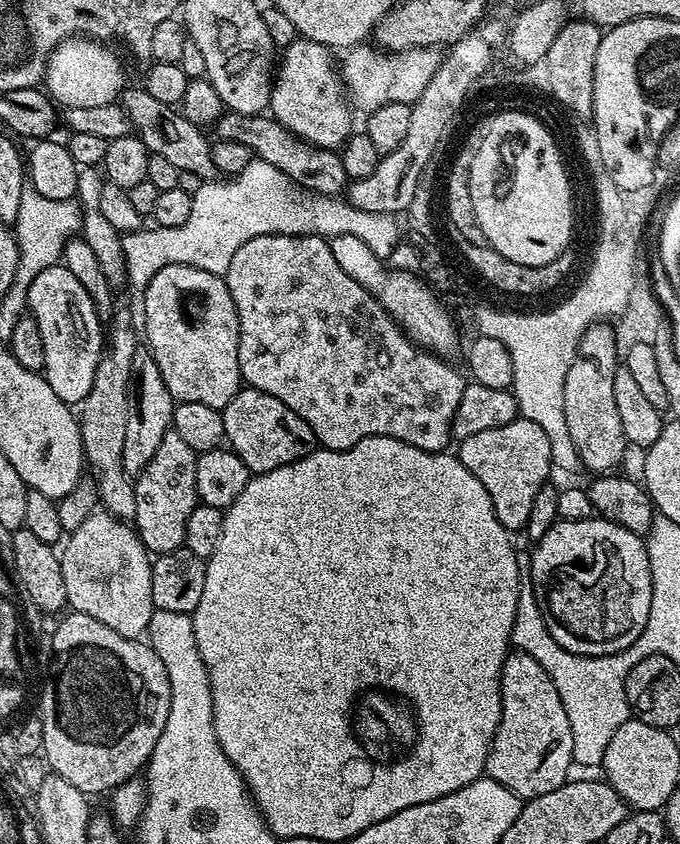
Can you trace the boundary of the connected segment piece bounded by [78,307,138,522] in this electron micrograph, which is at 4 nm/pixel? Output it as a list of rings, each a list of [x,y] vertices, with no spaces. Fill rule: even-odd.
[[[117,307],[106,332],[106,347],[94,374],[94,386],[78,412],[86,464],[98,486],[100,504],[103,511],[125,522],[136,519],[136,489],[129,472],[122,466],[126,422],[130,422],[132,367],[138,347],[136,336],[138,340],[138,328],[132,325],[131,310]]]

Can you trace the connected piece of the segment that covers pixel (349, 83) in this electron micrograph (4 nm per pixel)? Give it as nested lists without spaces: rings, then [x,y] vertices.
[[[371,43],[357,44],[343,53],[338,64],[338,75],[350,97],[351,103],[361,113],[378,110],[378,106],[390,106],[390,102],[413,105],[423,88],[434,77],[438,65],[436,48],[411,48],[405,52],[385,52]]]

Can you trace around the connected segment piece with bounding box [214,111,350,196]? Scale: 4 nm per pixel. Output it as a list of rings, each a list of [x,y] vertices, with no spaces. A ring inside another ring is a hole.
[[[225,111],[219,122],[214,125],[214,132],[216,132],[214,134],[216,140],[241,143],[242,146],[250,149],[255,159],[270,162],[270,166],[282,170],[282,174],[295,180],[305,190],[320,192],[324,196],[340,196],[350,183],[340,161],[339,151],[315,148],[314,145],[307,144],[293,132],[288,132],[277,120],[273,120],[271,115],[247,116]]]

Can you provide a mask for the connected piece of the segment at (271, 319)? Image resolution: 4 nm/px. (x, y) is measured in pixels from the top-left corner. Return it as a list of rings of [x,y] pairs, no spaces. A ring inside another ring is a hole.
[[[259,236],[259,237],[258,237],[258,238],[250,238],[250,242],[246,242],[246,246],[242,246],[242,250],[238,250],[238,254],[234,254],[234,258],[233,258],[233,259],[232,259],[232,261],[230,261],[230,270],[229,270],[229,271],[228,271],[228,274],[227,274],[227,277],[226,277],[226,279],[227,279],[227,282],[228,282],[228,289],[229,289],[229,290],[230,290],[230,298],[234,298],[234,306],[235,306],[235,307],[236,307],[236,313],[237,313],[237,314],[238,314],[238,326],[239,326],[239,327],[240,327],[240,341],[239,341],[239,342],[238,342],[238,366],[239,366],[239,367],[240,367],[240,378],[241,378],[241,381],[243,381],[243,383],[244,383],[244,384],[245,384],[245,385],[247,385],[247,387],[249,387],[249,388],[257,388],[257,389],[258,389],[258,390],[262,390],[262,391],[263,391],[263,392],[265,392],[265,393],[266,393],[266,394],[270,394],[270,395],[271,395],[271,396],[273,396],[273,397],[274,397],[274,398],[278,398],[278,402],[282,402],[282,403],[283,403],[283,404],[285,404],[285,405],[286,405],[286,406],[290,406],[290,410],[294,410],[294,414],[298,414],[298,418],[302,418],[302,422],[306,422],[306,426],[310,426],[310,430],[314,430],[314,434],[315,434],[315,435],[316,435],[316,442],[317,442],[317,445],[319,445],[319,447],[321,447],[321,448],[329,448],[329,449],[330,449],[330,450],[334,450],[334,451],[335,451],[335,452],[341,452],[341,451],[342,451],[342,450],[346,450],[346,449],[347,449],[347,448],[349,448],[349,447],[350,447],[350,446],[354,446],[354,445],[355,445],[355,444],[357,444],[357,443],[358,443],[358,442],[362,442],[362,438],[374,438],[374,437],[375,437],[375,436],[385,436],[385,437],[386,437],[386,438],[398,438],[398,442],[406,442],[406,443],[407,443],[407,444],[409,444],[409,445],[410,445],[410,446],[418,446],[418,450],[426,450],[426,451],[427,451],[427,452],[443,452],[443,451],[445,451],[445,449],[447,449],[447,448],[448,448],[448,447],[449,447],[449,446],[448,446],[448,445],[447,445],[447,444],[448,444],[448,443],[450,443],[450,442],[451,442],[451,443],[453,443],[453,440],[454,440],[454,437],[453,437],[453,435],[452,435],[452,423],[453,423],[453,422],[454,422],[454,410],[458,410],[458,402],[462,402],[462,394],[463,394],[463,393],[464,393],[464,385],[465,385],[465,383],[466,383],[466,376],[465,376],[465,373],[464,373],[464,372],[463,372],[463,371],[461,371],[461,369],[460,369],[460,372],[461,372],[461,373],[460,373],[460,372],[459,372],[459,370],[458,370],[458,369],[456,369],[456,368],[455,368],[455,366],[454,366],[454,365],[452,365],[452,364],[448,364],[448,363],[452,363],[452,362],[449,362],[449,361],[448,361],[448,360],[447,360],[447,359],[445,359],[445,357],[443,357],[443,356],[437,356],[437,355],[436,355],[436,353],[435,353],[435,352],[430,352],[430,351],[428,351],[428,349],[427,349],[427,348],[421,348],[421,347],[419,347],[419,346],[417,346],[417,345],[415,345],[415,344],[413,344],[413,343],[412,343],[412,341],[411,341],[411,340],[409,340],[409,339],[408,339],[408,335],[406,335],[406,333],[405,333],[405,332],[404,332],[404,331],[403,331],[403,330],[402,330],[402,329],[400,329],[400,327],[399,327],[399,326],[398,326],[398,325],[396,325],[396,322],[395,322],[395,320],[393,320],[393,318],[392,318],[392,315],[391,315],[391,314],[389,314],[389,312],[388,312],[388,311],[387,311],[387,310],[385,310],[385,308],[383,308],[383,307],[382,307],[382,306],[381,306],[381,305],[380,305],[380,304],[379,304],[379,303],[378,303],[378,302],[377,302],[377,300],[375,300],[375,298],[374,298],[374,297],[372,297],[372,296],[371,296],[371,294],[369,294],[369,293],[368,293],[368,292],[367,292],[367,290],[365,290],[365,288],[364,288],[364,287],[363,287],[363,286],[362,286],[362,285],[361,285],[361,284],[359,284],[359,283],[358,283],[358,282],[354,282],[354,278],[350,278],[350,274],[346,274],[346,270],[342,270],[342,266],[338,266],[338,262],[337,262],[337,261],[336,261],[336,260],[335,260],[335,259],[334,259],[334,254],[330,254],[330,246],[329,246],[329,245],[328,245],[328,240],[327,240],[327,239],[325,239],[325,237],[323,237],[323,236]]]

